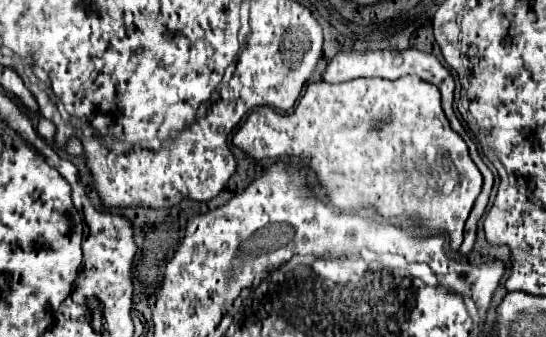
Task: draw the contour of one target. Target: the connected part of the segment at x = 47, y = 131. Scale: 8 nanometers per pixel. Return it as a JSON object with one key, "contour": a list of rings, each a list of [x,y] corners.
{"contour":[[[40,116],[40,120],[38,120],[38,134],[40,134],[46,142],[50,142],[50,144],[52,144],[52,142],[54,142],[54,132],[56,132],[54,124]]]}

